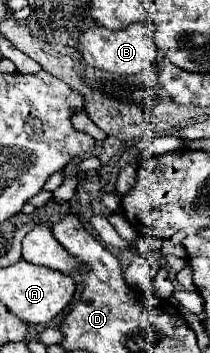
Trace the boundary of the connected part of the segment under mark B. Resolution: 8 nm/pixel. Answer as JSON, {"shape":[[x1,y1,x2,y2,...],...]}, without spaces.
{"shape":[[134,22,128,28,118,30,118,32,106,30,104,26,94,26,80,36,80,52,86,64,94,68,116,72,116,74,138,74,146,70,148,66,152,66,156,60,156,46,152,38,154,36,152,36,150,22]]}

